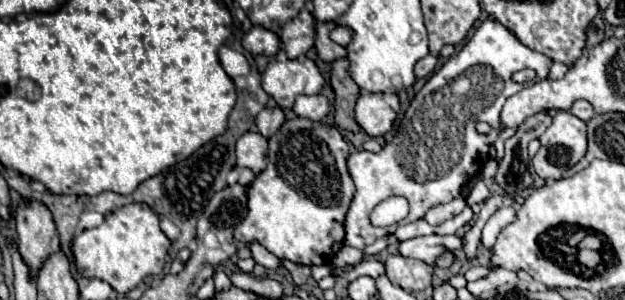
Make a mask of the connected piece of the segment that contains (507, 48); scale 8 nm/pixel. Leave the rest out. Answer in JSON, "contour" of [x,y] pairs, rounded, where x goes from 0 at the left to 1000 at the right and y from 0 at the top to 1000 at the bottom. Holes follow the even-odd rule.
{"contour":[[[794,63],[771,70],[739,170],[723,183],[659,330],[650,370],[650,410],[659,417],[669,457],[630,457],[627,477],[618,477],[605,510],[566,503],[557,523],[557,570],[570,617],[570,643],[550,743],[550,817],[582,830],[605,790],[634,770],[634,750],[595,757],[589,737],[592,703],[624,650],[643,650],[653,663],[653,737],[669,737],[688,690],[733,657],[739,623],[768,577],[774,543],[784,530],[781,497],[806,437],[806,417],[800,410],[803,350],[835,297],[835,283],[819,277],[819,243],[848,223],[858,237],[858,263],[874,263],[880,210],[880,190],[838,157],[826,117]],[[787,250],[803,263],[800,310],[787,310]],[[762,403],[778,403],[787,437],[781,450],[765,450],[758,430]]]}

